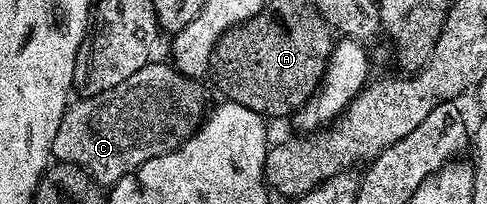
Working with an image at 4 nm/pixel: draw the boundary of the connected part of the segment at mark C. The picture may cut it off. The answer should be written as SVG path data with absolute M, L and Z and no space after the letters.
M148 63L140 67L136 75L128 75L124 83L100 95L75 100L62 116L62 122L56 131L53 156L63 165L76 165L79 169L85 169L99 186L109 187L154 157L179 149L204 120L199 82L179 73L173 64L154 64Z

